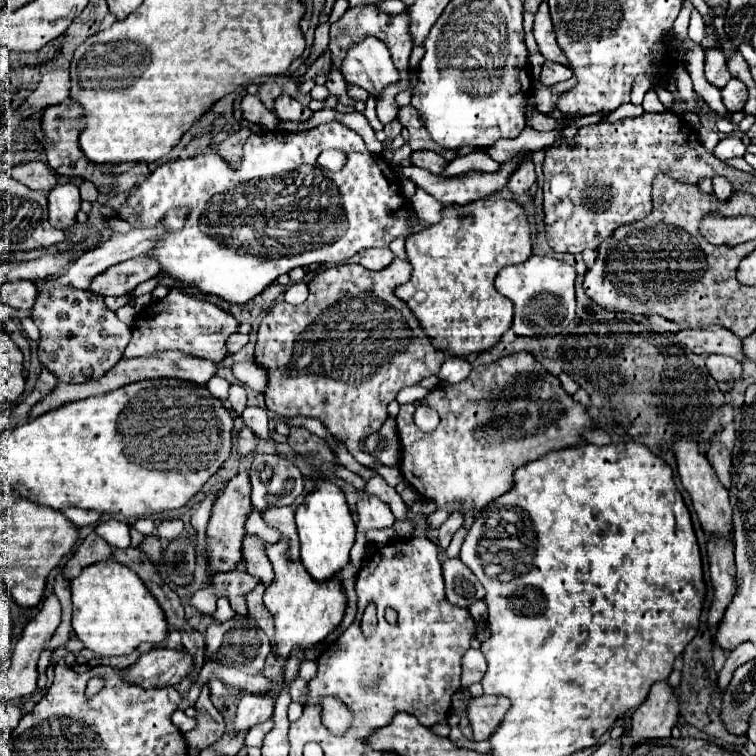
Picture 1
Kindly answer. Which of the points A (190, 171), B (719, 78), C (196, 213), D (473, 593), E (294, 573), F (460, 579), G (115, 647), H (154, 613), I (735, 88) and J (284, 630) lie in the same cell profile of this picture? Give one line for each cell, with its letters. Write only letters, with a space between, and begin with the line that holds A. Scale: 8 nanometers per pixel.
A C
B
D F
E J
G H
I

